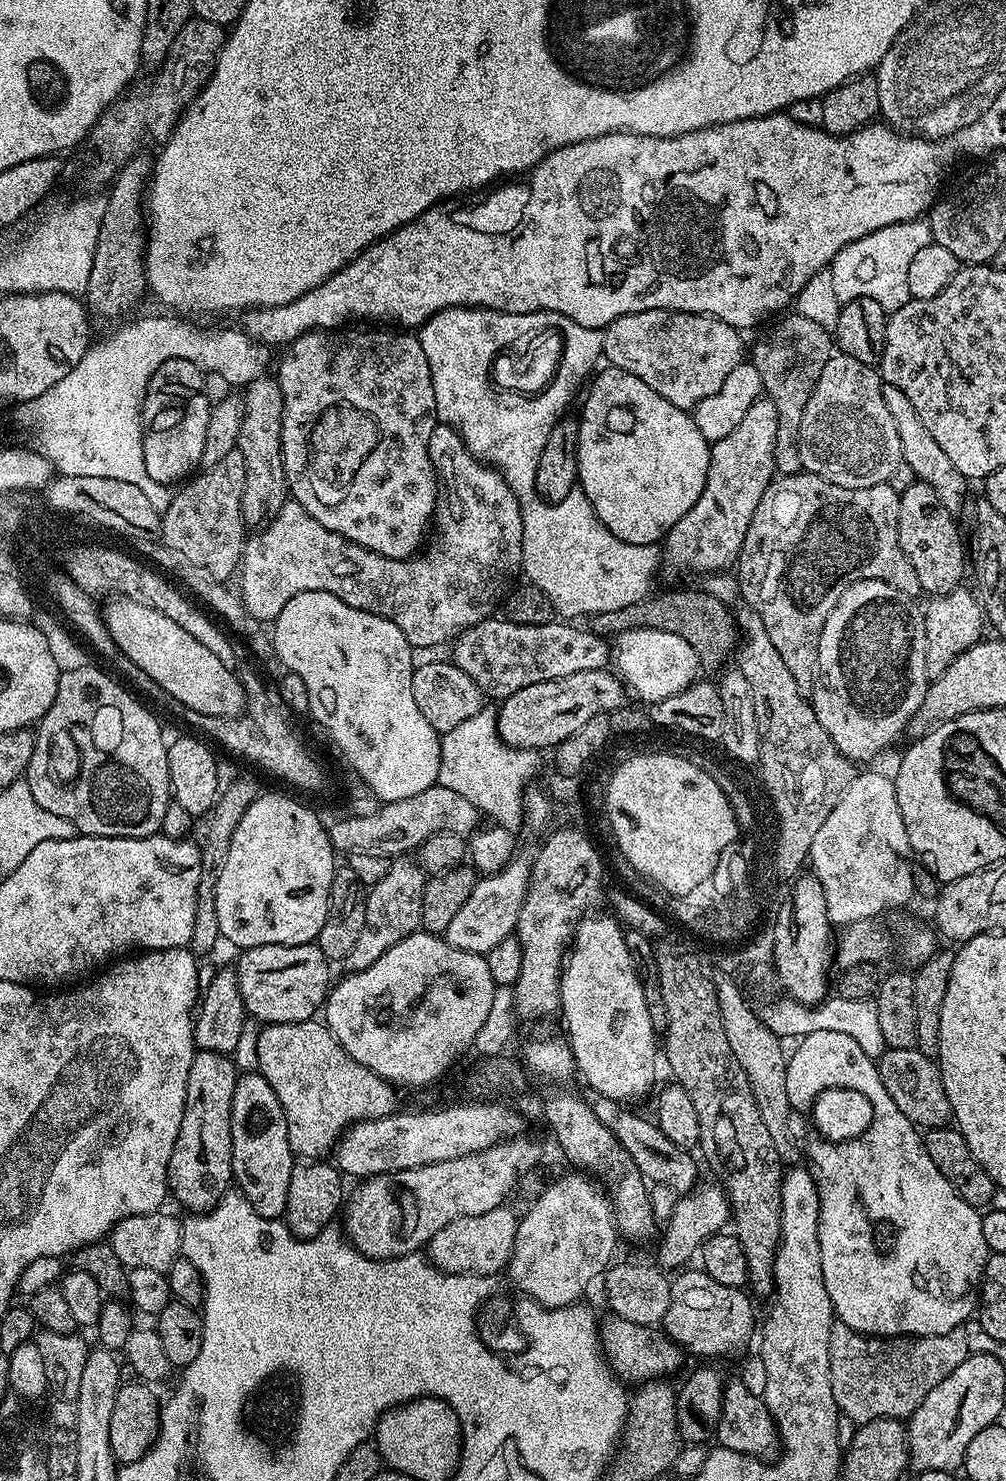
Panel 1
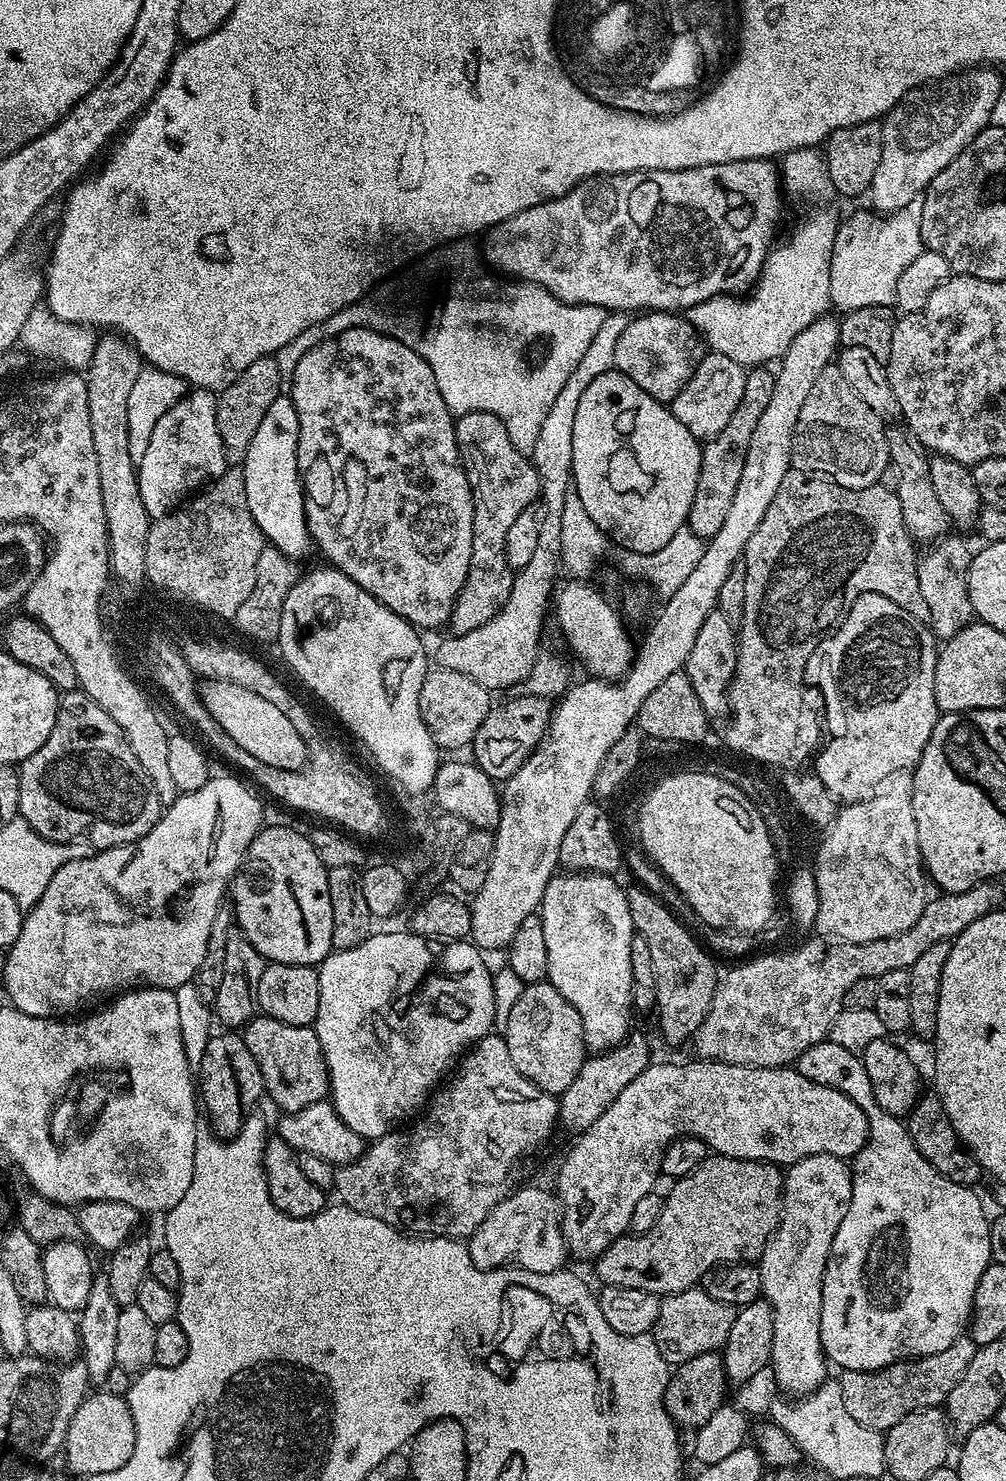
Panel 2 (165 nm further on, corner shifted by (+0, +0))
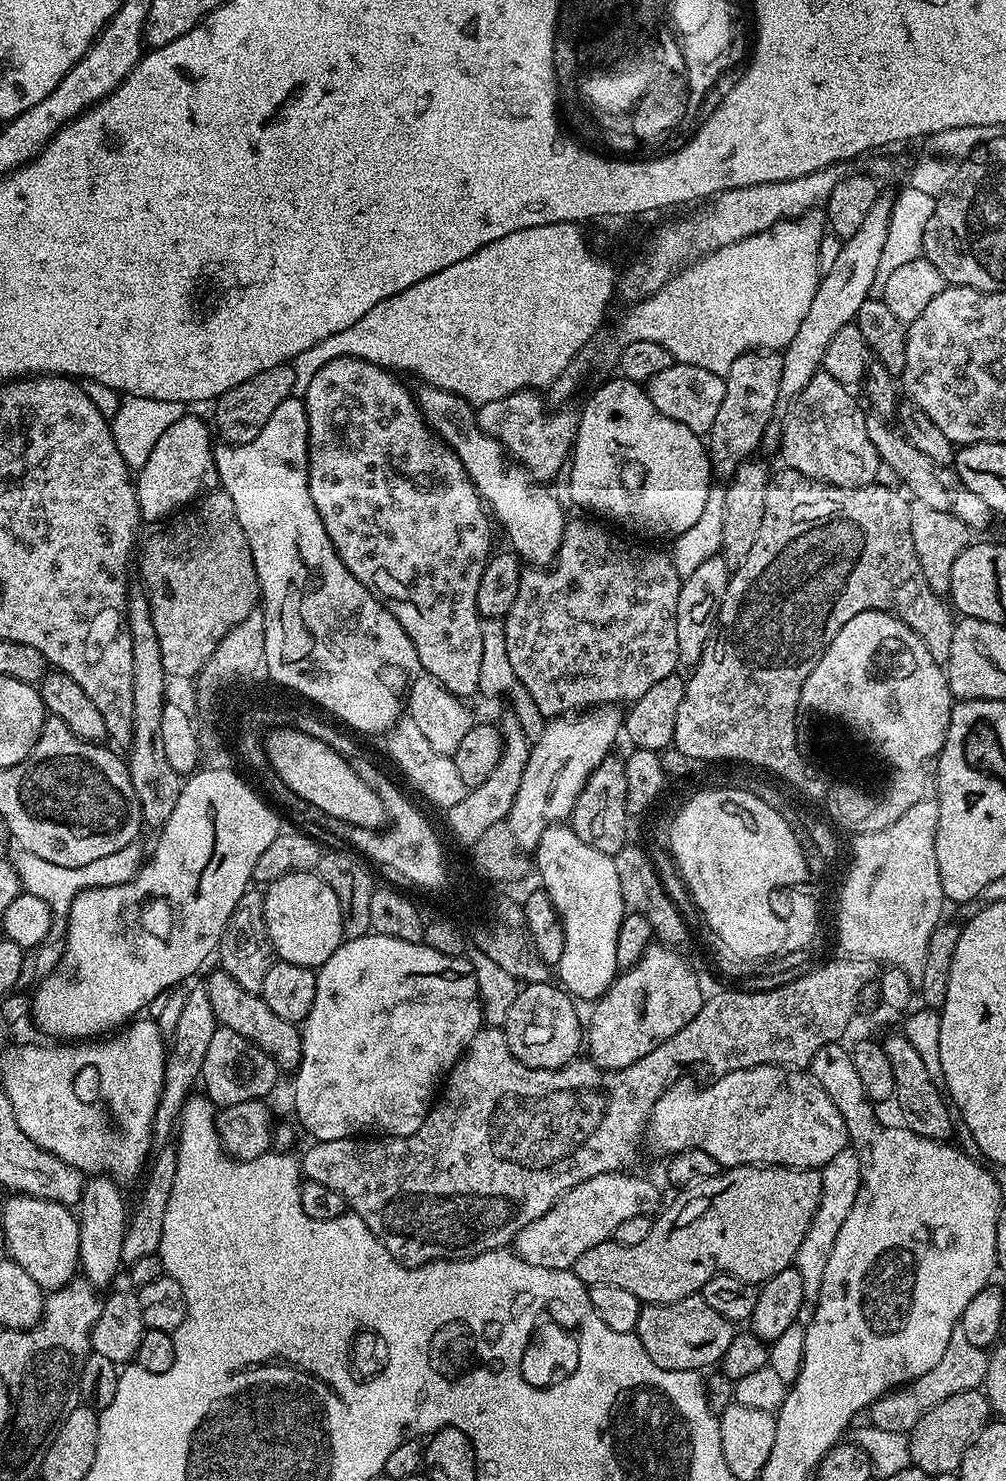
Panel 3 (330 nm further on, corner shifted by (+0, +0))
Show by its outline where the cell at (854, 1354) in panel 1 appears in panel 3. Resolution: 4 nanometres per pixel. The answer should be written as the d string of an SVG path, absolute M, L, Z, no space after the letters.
M959 1330L950 1338L950 1346L946 1346L946 1354L942 1354L942 1362L934 1366L934 1370L926 1370L922 1378L914 1378L908 1384L892 1389L882 1398L878 1398L871 1406L870 1424L878 1430L911 1432L916 1425L938 1402L946 1402L954 1394L971 1392L979 1389L986 1378L989 1353L985 1349L973 1346Z

